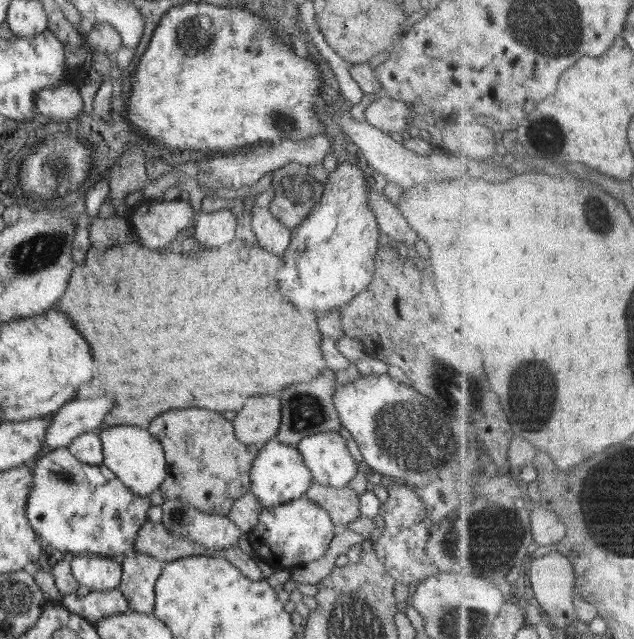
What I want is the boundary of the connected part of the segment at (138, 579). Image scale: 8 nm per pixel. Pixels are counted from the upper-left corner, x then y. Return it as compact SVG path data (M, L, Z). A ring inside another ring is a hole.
M136 550L125 556L118 589L126 597L131 610L153 614L156 579L163 566L164 563L159 559Z

